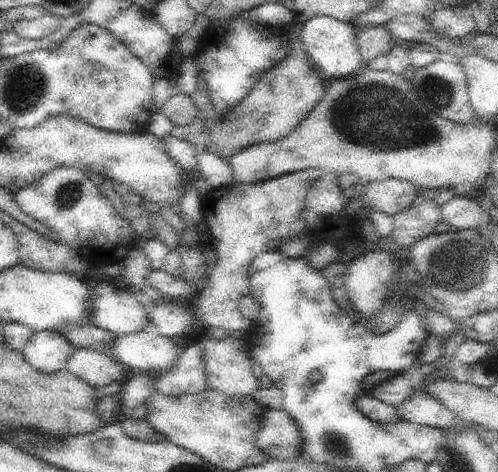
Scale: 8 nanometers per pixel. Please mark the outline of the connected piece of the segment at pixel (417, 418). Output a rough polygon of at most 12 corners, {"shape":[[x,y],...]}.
{"shape":[[416,389],[397,408],[417,426],[452,429],[459,417],[434,396]]}

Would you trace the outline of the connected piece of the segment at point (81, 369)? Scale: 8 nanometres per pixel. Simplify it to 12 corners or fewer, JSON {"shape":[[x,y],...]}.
{"shape":[[74,348],[67,370],[97,389],[127,377],[116,359]]}

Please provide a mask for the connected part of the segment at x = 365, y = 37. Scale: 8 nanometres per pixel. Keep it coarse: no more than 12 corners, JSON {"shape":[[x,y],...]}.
{"shape":[[386,25],[358,30],[366,66],[398,42]]}

